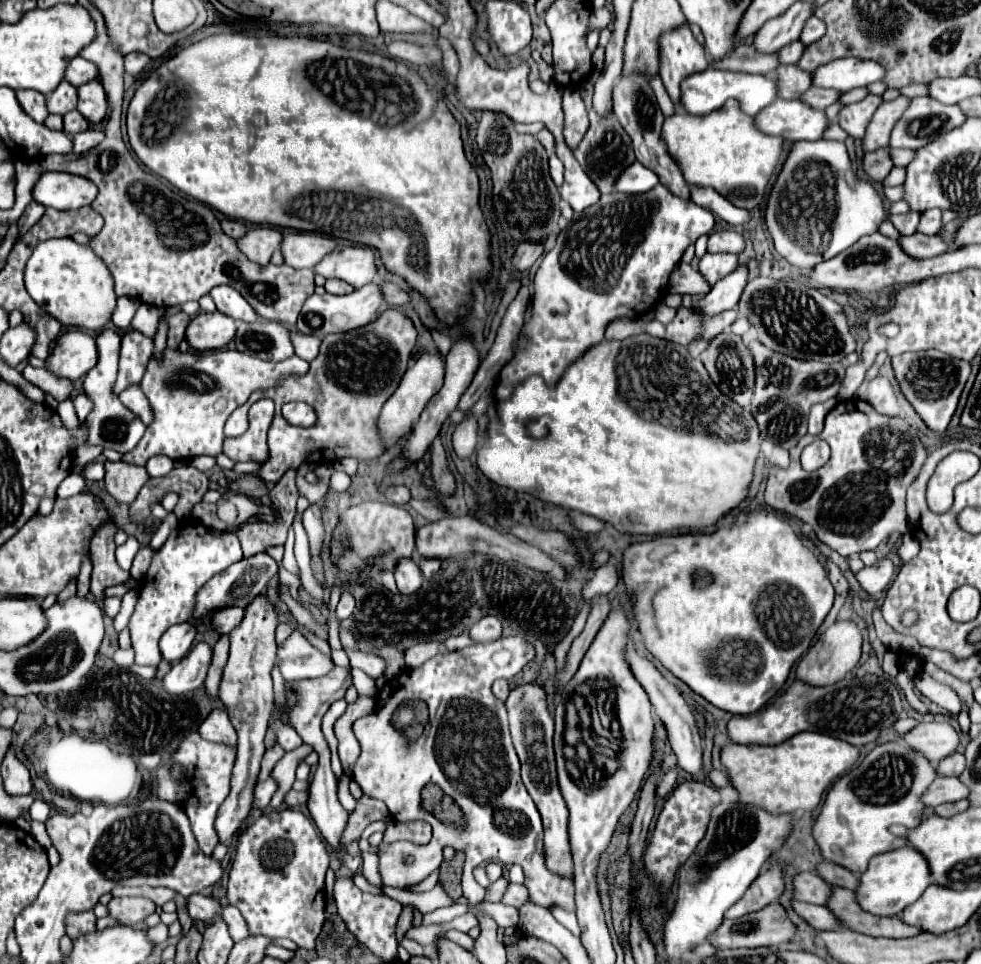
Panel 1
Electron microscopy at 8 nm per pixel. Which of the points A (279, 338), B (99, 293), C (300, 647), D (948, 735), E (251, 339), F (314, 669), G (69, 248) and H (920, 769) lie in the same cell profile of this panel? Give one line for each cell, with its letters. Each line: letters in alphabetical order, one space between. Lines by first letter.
A E
B G
C F
D
H

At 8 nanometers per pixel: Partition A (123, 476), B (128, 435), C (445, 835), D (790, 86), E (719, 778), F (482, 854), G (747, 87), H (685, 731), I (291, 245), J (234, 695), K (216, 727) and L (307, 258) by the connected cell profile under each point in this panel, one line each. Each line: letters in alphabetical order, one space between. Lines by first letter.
A
B
C F
D
E
G
H
I L
J
K

